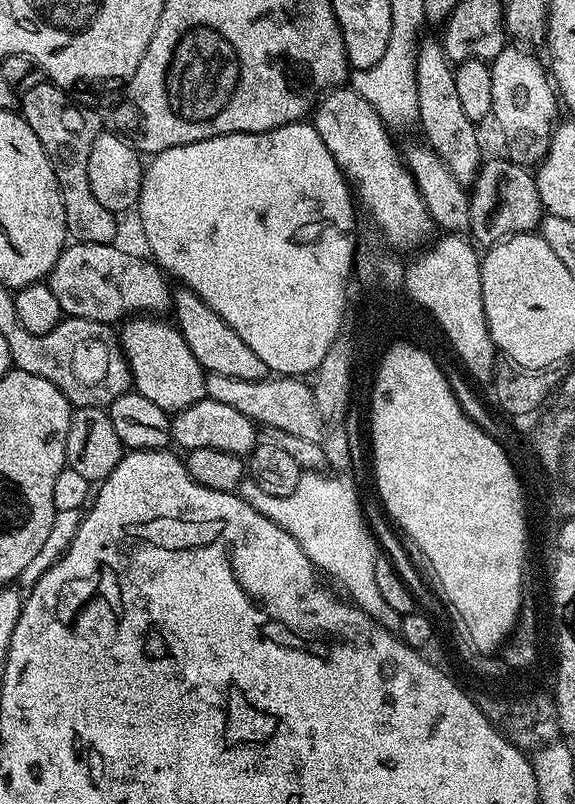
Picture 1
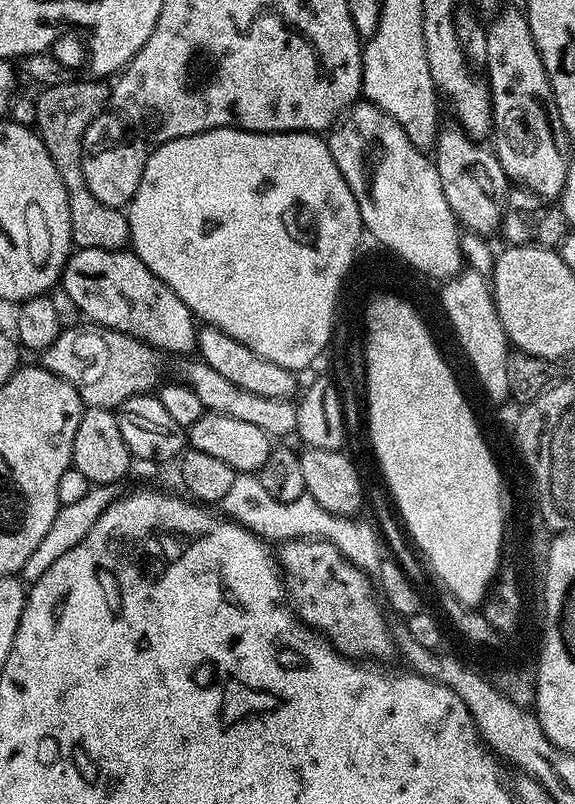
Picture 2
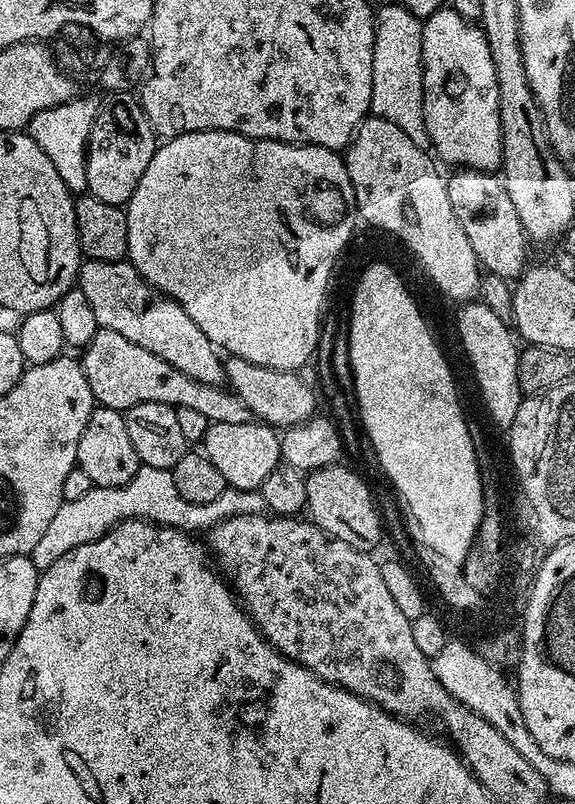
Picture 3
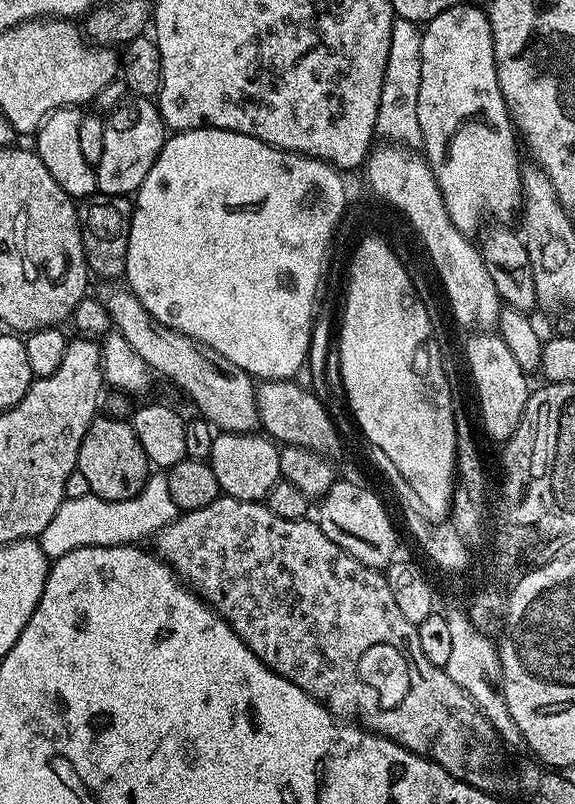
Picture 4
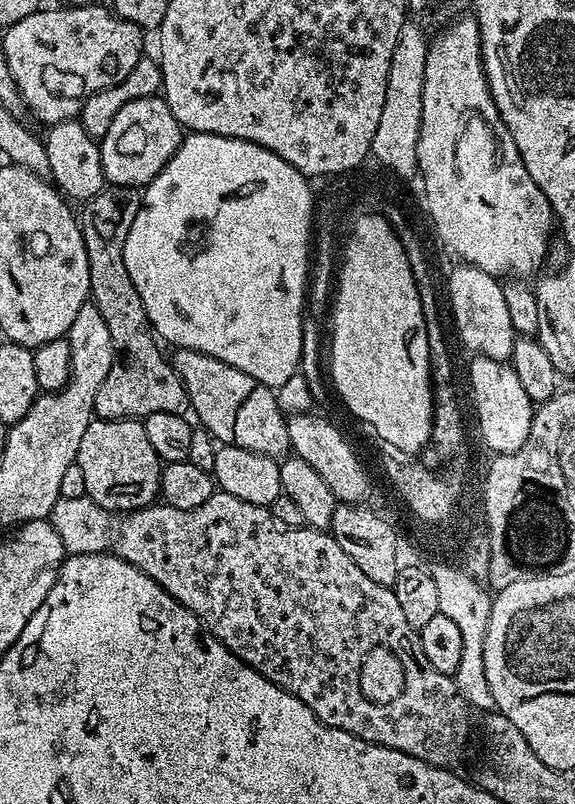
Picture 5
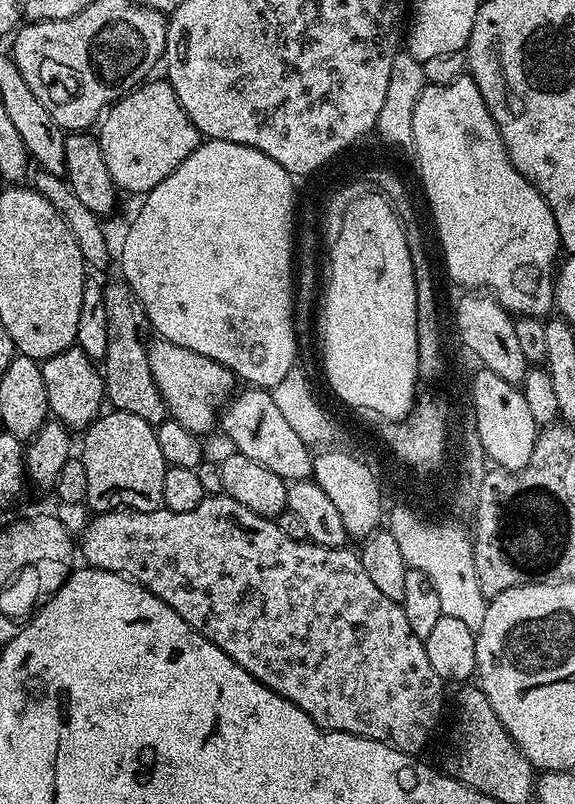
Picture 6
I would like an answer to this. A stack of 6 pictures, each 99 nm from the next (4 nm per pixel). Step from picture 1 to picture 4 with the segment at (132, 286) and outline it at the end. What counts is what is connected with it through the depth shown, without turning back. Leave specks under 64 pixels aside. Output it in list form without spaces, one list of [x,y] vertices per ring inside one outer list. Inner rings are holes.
[[[108,282],[98,293],[98,299],[108,311],[111,327],[130,342],[134,354],[146,362],[153,373],[169,376],[186,395],[190,396],[201,417],[220,432],[255,432],[257,431],[260,415],[256,405],[256,384],[253,377],[241,372],[222,354],[210,350],[202,342],[166,326],[150,315],[138,302],[131,288],[119,283]]]

